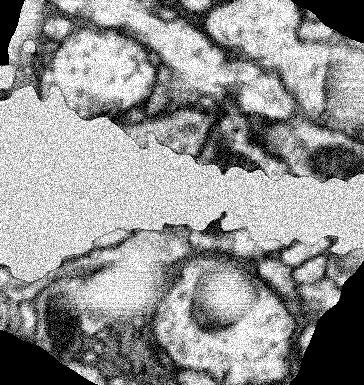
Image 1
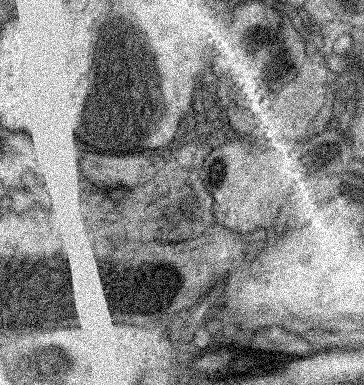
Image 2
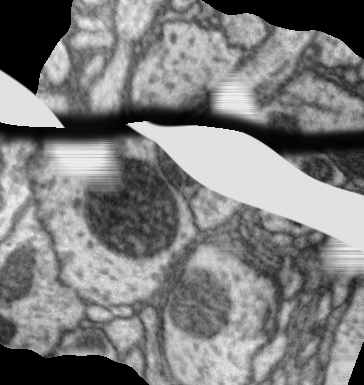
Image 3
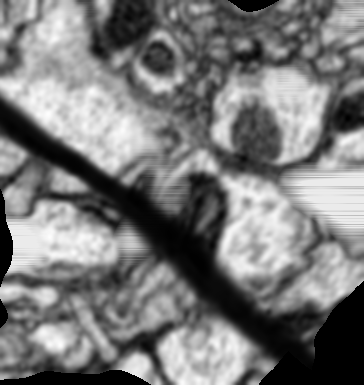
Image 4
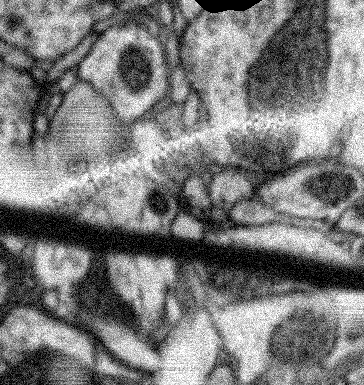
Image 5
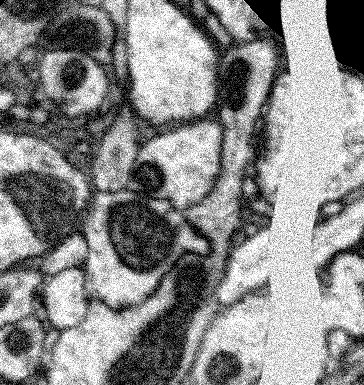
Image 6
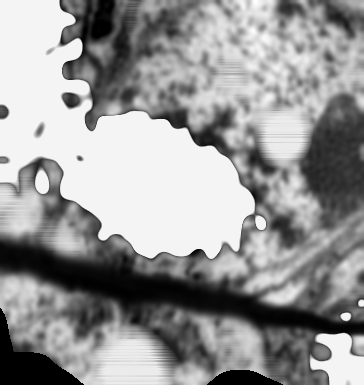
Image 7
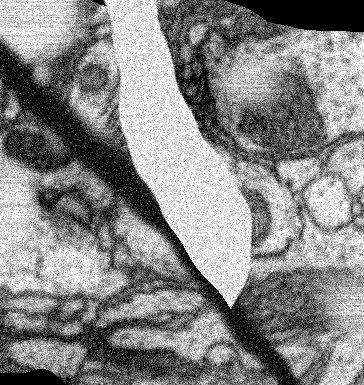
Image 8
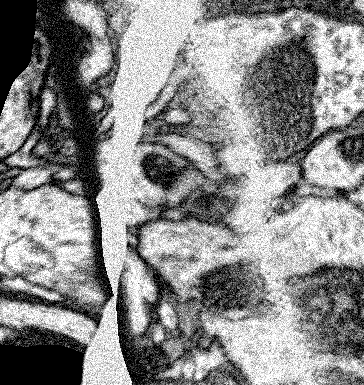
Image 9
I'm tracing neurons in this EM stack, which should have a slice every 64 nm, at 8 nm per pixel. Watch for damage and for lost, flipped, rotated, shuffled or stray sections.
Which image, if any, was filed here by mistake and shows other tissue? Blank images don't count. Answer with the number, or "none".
7

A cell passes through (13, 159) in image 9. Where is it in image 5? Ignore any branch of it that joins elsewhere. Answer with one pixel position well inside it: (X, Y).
(132, 219)

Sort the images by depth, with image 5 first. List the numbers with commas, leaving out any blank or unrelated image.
5, 9, 2, 8, 6, 1, 3, 4

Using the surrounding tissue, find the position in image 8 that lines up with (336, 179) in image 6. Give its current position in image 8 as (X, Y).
(59, 271)

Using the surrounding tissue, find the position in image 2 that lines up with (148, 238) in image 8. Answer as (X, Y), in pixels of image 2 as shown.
(236, 244)

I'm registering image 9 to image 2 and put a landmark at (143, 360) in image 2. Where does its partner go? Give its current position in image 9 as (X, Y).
(224, 351)

